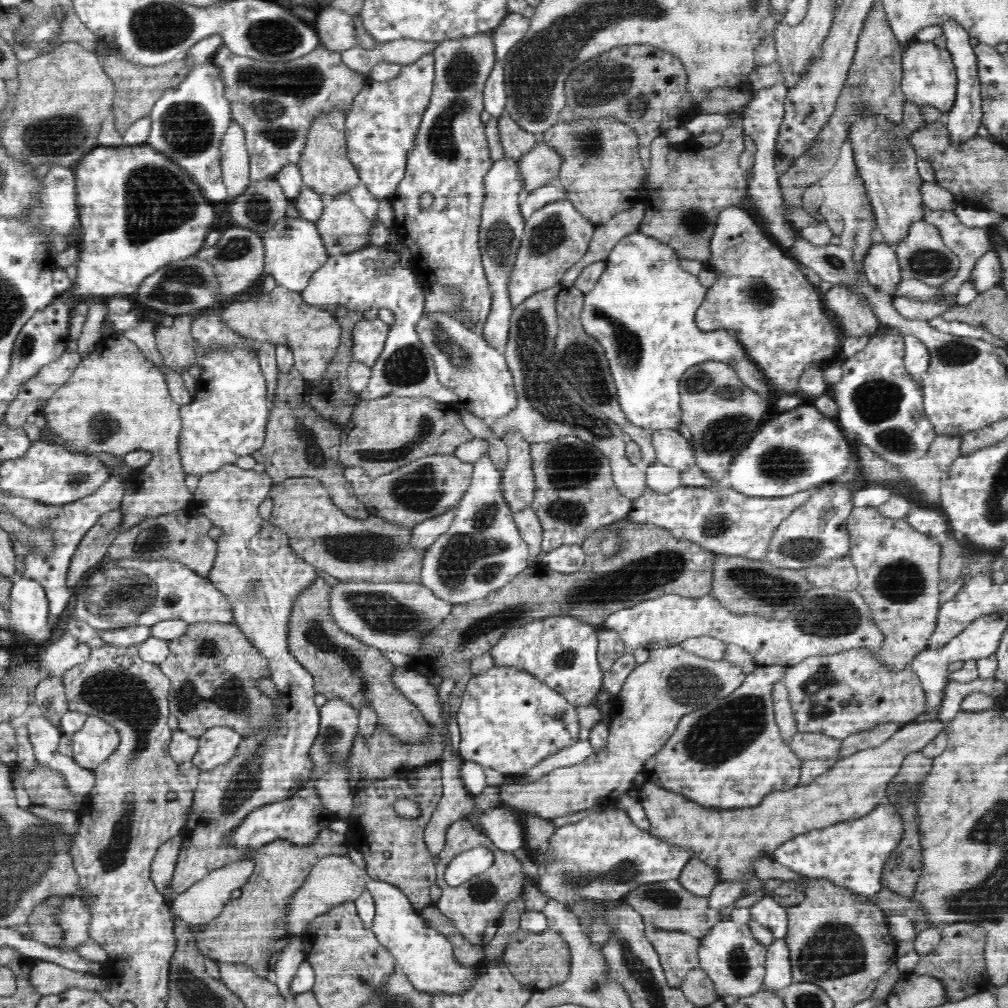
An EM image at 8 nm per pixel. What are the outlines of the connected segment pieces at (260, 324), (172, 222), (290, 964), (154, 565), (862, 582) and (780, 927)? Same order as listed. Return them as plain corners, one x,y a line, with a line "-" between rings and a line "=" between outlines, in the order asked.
276,286
258,302
252,302
252,298
248,298
246,304
229,304
224,309
223,321
240,336
247,336
260,343
269,342
274,346
287,346
293,354
293,368
303,376
309,388
321,384
328,362
332,360
333,353
337,352
340,344
340,323
336,322
332,313
306,304
300,292
292,292
283,286
=
121,145
121,146
98,146
93,148
87,155
84,155
79,160
76,166
76,191
77,203
79,208
80,217
80,230
82,230
82,243
80,244
79,259
77,262
77,274
73,280
73,296
76,301
86,302
89,300
102,300
106,301
112,296
124,296
133,298
136,295
140,282
154,274
156,270
160,270
162,266
182,260
189,256
196,255
198,250
203,248
206,236
216,222
216,212
212,208
210,201
203,195
199,186
192,180
191,176
180,165
172,162
167,156
161,152
154,150
150,145
=
293,936
290,946
280,951
272,976
280,994
282,994
290,1007
296,1000
296,994
291,992
291,982
296,976
298,966
300,966
302,960
305,960
303,944
298,936
=
124,560
110,562
86,579
86,586
77,588
73,616
98,630
114,630
126,626
154,626
162,620
184,620
188,624
219,621
233,624
233,608
228,599
208,578
188,568
179,560
=
860,506
851,510
847,522
851,534
850,558
856,567
859,584
857,591
867,601
871,609
871,619
886,636
883,646
874,655
888,666
888,669
902,670
910,667
913,658
929,646
930,636
937,625
940,593
943,589
939,577
941,559
941,538
920,533
904,519
892,519
883,516
878,507
=
774,894
766,895
749,908
751,919
758,924
770,929
774,935
774,941
783,940
787,935
787,912

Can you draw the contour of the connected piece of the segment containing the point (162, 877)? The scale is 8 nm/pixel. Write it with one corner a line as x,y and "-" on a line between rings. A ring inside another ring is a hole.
181,835
170,838
168,842
164,842
156,856
154,856
151,867
152,883
158,888
158,893
167,901
173,896
171,888
171,879
176,866
177,856
181,847

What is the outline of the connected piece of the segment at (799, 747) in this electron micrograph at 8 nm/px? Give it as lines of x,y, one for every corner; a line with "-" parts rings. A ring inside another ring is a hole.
797,732
790,740
792,752
799,757
800,760
816,760
823,758
838,762
837,753
841,748
841,740
832,736
826,736
819,732

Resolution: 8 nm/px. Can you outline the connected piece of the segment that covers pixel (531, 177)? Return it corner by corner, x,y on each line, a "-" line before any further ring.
538,141
534,148
526,152
516,163
524,182
523,195
526,195
559,176
561,156
543,142

